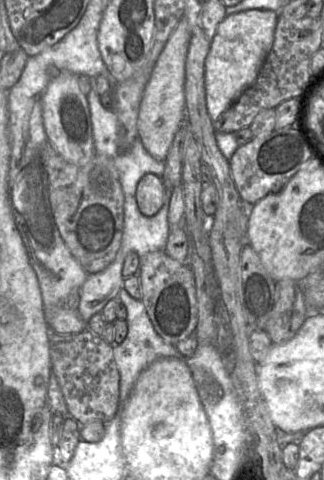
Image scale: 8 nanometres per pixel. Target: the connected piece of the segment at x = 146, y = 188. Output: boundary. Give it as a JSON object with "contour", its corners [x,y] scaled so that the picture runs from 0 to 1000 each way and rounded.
{"contour":[[[466,360],[444,365],[423,383],[417,410],[426,435],[444,450],[481,448],[506,425],[503,373]]]}

